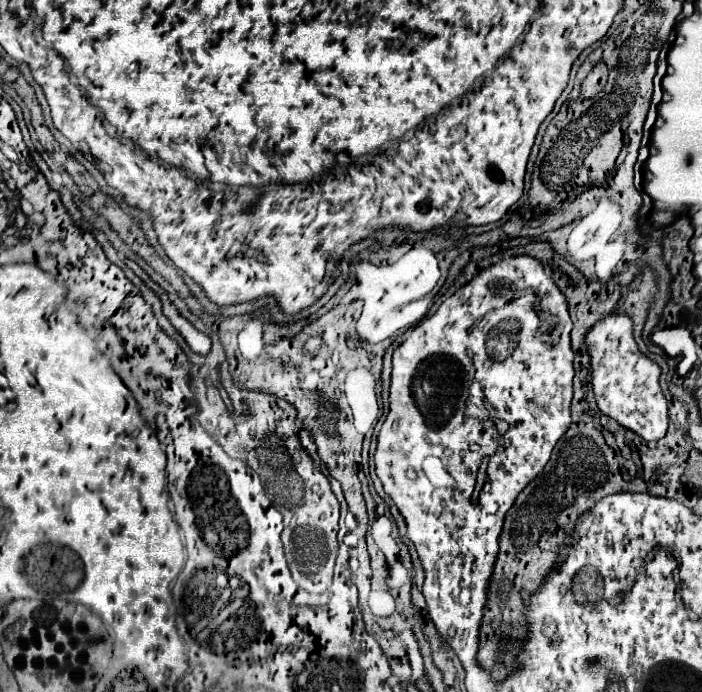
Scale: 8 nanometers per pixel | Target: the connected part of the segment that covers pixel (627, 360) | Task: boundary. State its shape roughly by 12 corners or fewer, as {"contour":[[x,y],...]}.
{"contour":[[620,311],[584,337],[598,411],[644,441],[668,429],[656,363]]}

